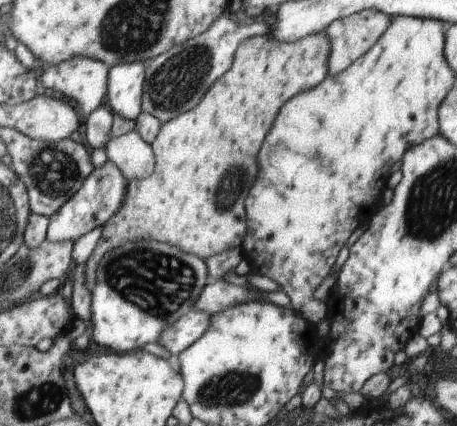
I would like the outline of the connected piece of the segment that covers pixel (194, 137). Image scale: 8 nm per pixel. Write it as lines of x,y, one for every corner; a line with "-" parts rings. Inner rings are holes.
322,32
294,43
274,41
268,34
243,40
226,77
220,77
194,109
162,125
158,137
151,144
156,155
156,169
150,177
128,183
122,206
103,226
102,237
86,264
86,289
89,292
94,289
98,265
106,253
124,245
126,241
150,239
172,243
186,253
202,257
204,261
214,257
216,253
224,253
234,247
240,248
248,233
244,201
258,175
258,151
282,105
296,93
318,85
328,76
326,61
329,56
330,41

